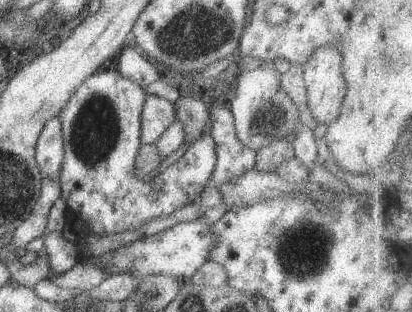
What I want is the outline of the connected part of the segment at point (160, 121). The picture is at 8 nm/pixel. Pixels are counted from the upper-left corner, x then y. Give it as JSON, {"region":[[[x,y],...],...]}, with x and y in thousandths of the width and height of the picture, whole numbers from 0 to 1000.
{"region":[[[354,301],[342,372],[342,462],[374,465],[425,381],[422,330]]]}

